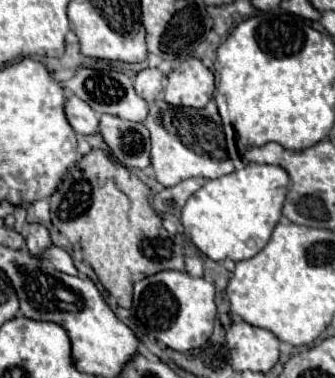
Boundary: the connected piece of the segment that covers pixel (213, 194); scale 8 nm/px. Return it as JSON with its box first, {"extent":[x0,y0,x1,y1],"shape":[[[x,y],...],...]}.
{"extent":[181,163,289,261],"shape":[[[251,163],[241,171],[207,181],[183,207],[181,223],[191,241],[213,261],[243,261],[259,253],[279,223],[283,201],[289,187],[289,175],[277,165]]]}

